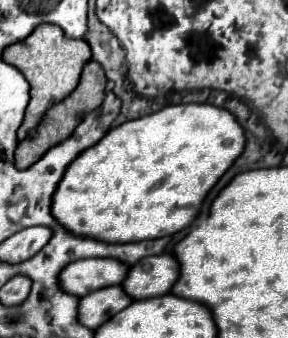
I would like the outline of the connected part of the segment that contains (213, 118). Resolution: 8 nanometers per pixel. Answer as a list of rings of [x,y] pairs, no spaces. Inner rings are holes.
[[[211,104],[165,106],[159,112],[111,128],[103,140],[81,152],[81,156],[65,168],[65,174],[57,184],[51,200],[51,214],[73,236],[111,244],[171,236],[195,220],[207,192],[243,152],[243,146],[243,128],[231,112]]]

